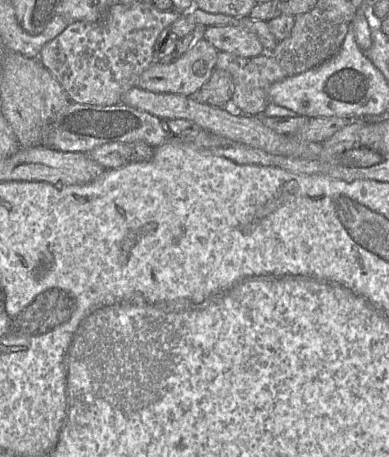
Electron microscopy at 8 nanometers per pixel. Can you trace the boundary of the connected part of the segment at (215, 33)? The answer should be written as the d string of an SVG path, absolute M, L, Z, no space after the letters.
M222 25L204 27L201 38L210 42L218 51L245 58L257 57L265 53L257 36L240 27Z

